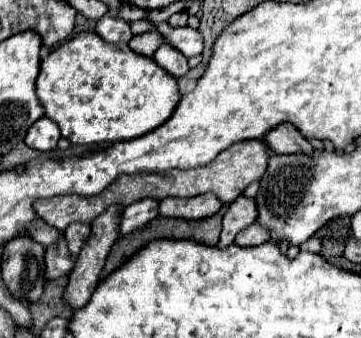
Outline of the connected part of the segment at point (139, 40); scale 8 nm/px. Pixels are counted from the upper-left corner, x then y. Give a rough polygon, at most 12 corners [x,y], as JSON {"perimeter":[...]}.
{"perimeter":[[157,30],[131,38],[129,46],[137,54],[153,56],[163,44]]}

